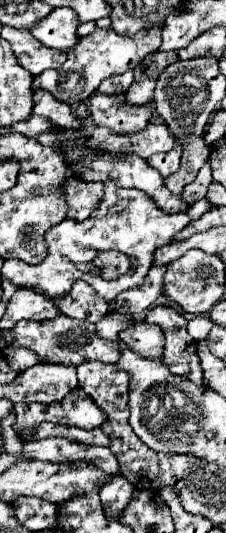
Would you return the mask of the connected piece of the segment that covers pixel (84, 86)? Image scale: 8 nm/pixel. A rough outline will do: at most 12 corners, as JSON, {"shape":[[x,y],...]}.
{"shape":[[96,28],[32,90],[86,102],[104,78],[160,48],[162,28],[120,36]]}

